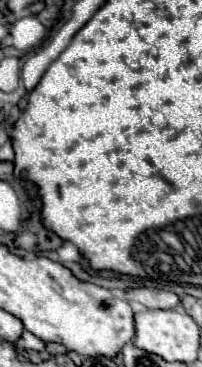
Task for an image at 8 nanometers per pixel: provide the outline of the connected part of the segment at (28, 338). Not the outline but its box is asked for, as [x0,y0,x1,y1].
[17,331,47,351]

